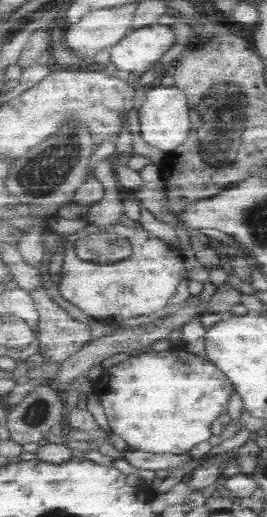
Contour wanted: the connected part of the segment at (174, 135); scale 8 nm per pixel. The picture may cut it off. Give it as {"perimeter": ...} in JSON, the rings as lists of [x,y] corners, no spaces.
{"perimeter":[[[159,86],[151,90],[140,109],[141,134],[147,144],[169,154],[186,143],[194,130],[190,100],[182,88],[176,86]]]}

